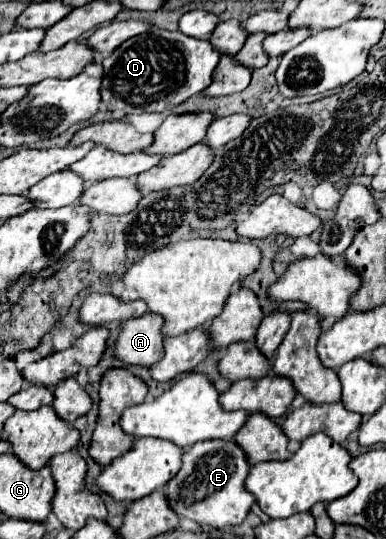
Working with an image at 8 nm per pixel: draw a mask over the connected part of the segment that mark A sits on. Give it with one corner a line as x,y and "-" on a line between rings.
153,313
125,321
117,335
113,357
127,365
151,367
163,357
161,327
163,319

